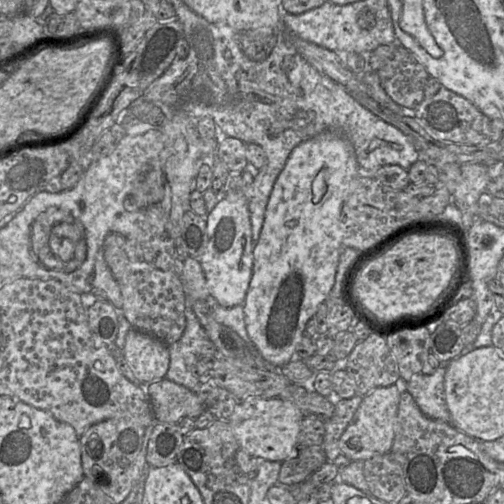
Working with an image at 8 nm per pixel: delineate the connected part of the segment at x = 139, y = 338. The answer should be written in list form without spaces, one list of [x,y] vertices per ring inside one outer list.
[[[131,328],[126,336],[122,353],[140,383],[165,378],[170,355],[168,347],[156,338]]]

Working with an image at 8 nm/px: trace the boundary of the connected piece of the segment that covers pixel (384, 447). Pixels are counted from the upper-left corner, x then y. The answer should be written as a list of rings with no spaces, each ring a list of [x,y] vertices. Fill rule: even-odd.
[[[396,385],[378,387],[363,396],[353,419],[339,439],[339,448],[349,461],[365,461],[391,452],[401,392]]]

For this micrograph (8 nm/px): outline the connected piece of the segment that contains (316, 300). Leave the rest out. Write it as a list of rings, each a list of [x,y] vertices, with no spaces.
[[[326,131],[298,144],[290,153],[269,196],[263,226],[253,247],[252,276],[242,304],[251,342],[276,367],[294,358],[306,323],[330,294],[342,245],[342,207],[352,193],[352,180],[360,174],[353,146],[342,135]]]

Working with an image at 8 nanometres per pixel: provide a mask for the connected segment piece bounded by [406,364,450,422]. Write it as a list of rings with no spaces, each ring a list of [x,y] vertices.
[[[441,365],[433,374],[419,373],[407,382],[409,392],[421,411],[429,418],[450,422],[450,413],[444,394],[446,365]]]

